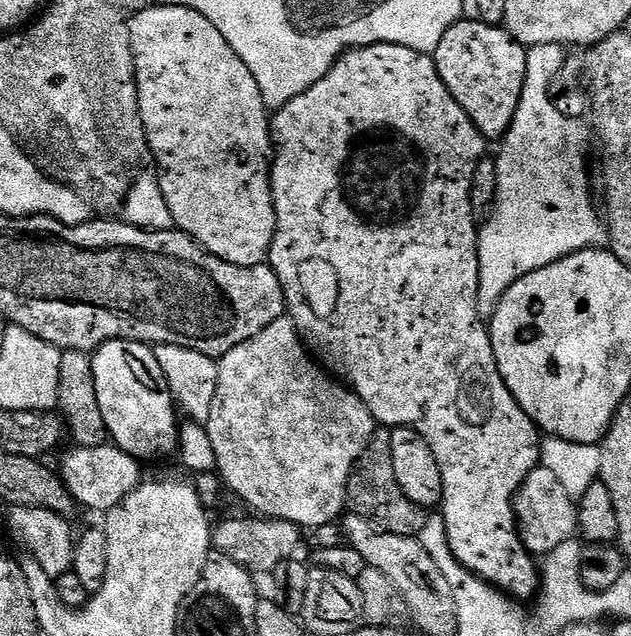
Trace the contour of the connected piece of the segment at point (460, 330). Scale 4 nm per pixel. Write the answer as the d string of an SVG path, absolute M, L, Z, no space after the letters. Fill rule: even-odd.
M388 42L369 45L368 47L354 47L351 51L346 51L344 55L339 57L337 62L331 64L329 73L325 73L325 77L321 77L321 81L317 81L317 85L307 87L305 93L293 97L293 101L283 104L282 107L278 108L278 110L270 116L270 120L271 146L273 148L271 196L275 202L275 236L271 242L269 265L277 273L277 281L281 281L281 289L285 293L285 301L287 302L286 318L293 321L293 325L299 330L300 339L303 340L307 350L311 352L312 356L314 356L336 380L342 381L346 386L350 387L351 390L355 392L356 397L367 406L376 424L382 425L387 429L394 429L396 427L408 427L409 429L413 429L423 438L425 445L429 445L429 449L433 449L433 457L437 457L437 469L441 469L441 481L443 482L441 514L445 521L445 533L449 541L449 549L453 553L453 557L456 561L465 569L469 569L473 572L478 579L483 579L487 583L490 583L495 590L502 591L504 595L516 601L532 600L539 589L541 571L537 566L536 556L525 549L525 545L519 536L519 525L515 522L515 494L521 489L525 477L529 477L529 473L533 473L533 469L540 466L541 439L539 443L539 438L541 438L541 432L539 428L535 426L532 419L521 409L521 405L517 405L513 393L509 393L509 389L501 377L499 366L495 360L493 345L491 344L491 332L488 324L485 322L484 316L477 309L479 289L481 286L481 231L477 226L477 220L471 208L471 186L473 185L473 173L477 169L477 165L488 154L488 140L484 139L483 134L477 129L477 125L473 125L473 121L467 116L465 109L461 109L461 105L457 105L457 101L453 101L453 93L449 93L449 89L445 89L445 81L441 81L441 73L437 73L437 65L431 55L422 55L422 53L414 51L411 47Z

